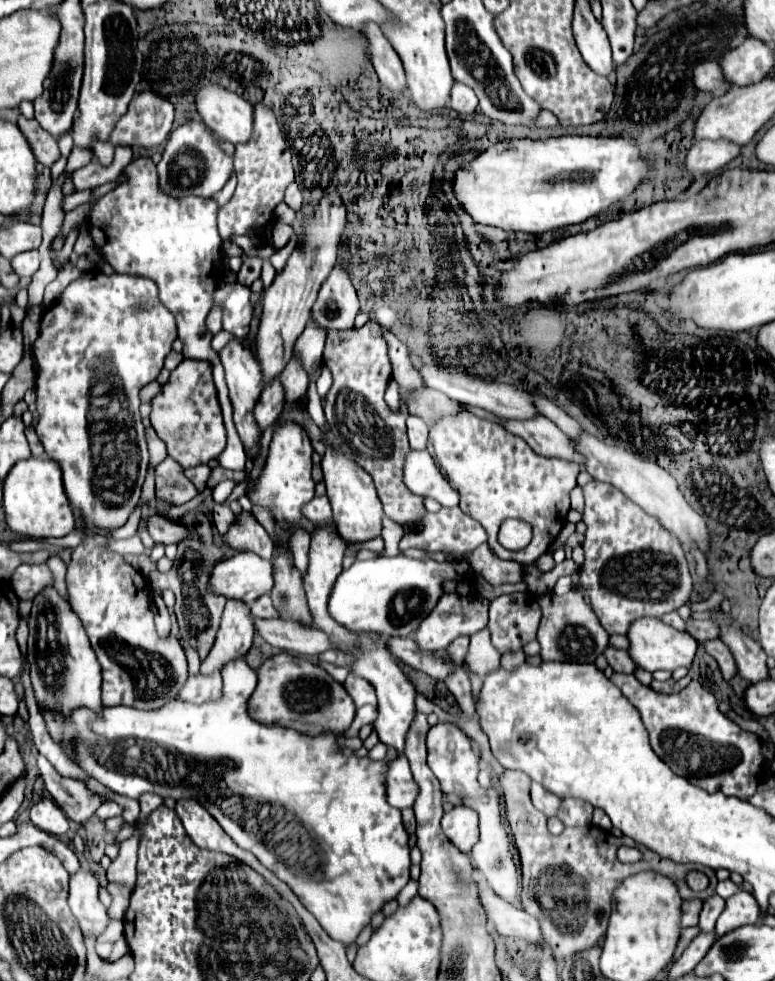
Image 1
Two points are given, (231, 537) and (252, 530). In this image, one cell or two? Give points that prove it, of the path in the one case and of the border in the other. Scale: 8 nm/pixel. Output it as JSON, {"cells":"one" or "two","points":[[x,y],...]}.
{"cells":"one","points":[[243,537]]}

